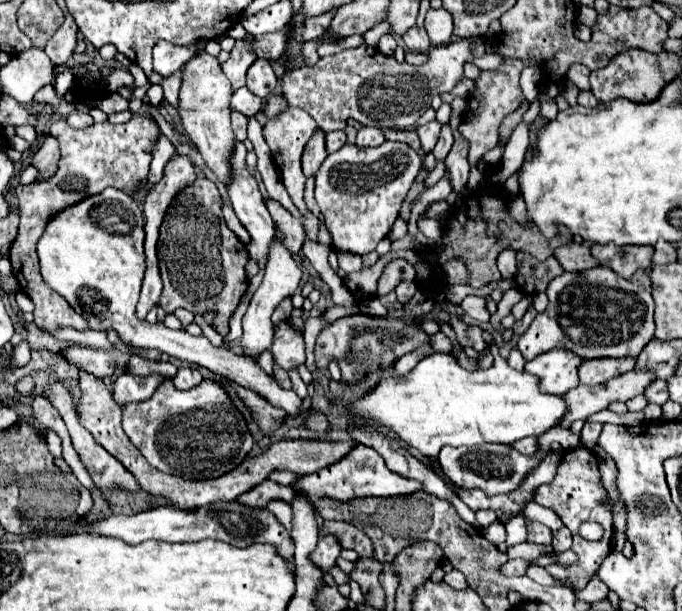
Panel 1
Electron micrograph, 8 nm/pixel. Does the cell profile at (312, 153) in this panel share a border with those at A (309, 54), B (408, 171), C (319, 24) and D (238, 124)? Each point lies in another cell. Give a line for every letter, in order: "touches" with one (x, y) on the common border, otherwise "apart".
A: apart
B: touches (321, 164)
C: apart
D: apart

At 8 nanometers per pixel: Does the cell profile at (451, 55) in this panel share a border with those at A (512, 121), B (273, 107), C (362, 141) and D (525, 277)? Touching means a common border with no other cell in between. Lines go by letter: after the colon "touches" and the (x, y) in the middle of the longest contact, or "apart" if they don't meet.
A: apart
B: touches (285, 100)
C: touches (374, 127)
D: apart

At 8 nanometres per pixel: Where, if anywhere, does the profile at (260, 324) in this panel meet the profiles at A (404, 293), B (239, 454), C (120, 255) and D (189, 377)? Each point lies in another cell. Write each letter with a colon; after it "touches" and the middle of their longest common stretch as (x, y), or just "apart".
A: apart
B: apart
C: touches (248, 357)
D: apart

